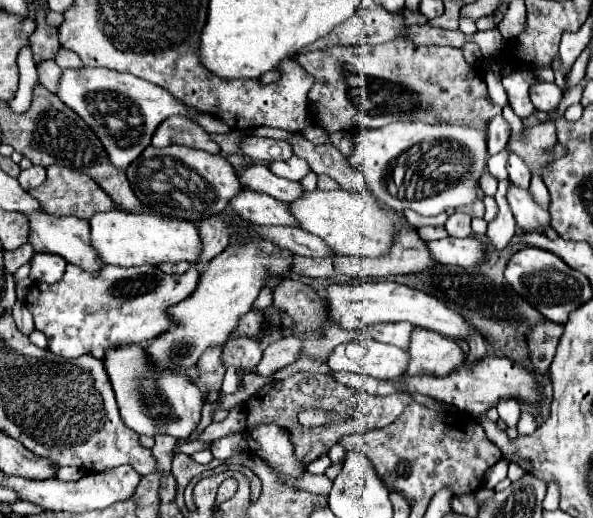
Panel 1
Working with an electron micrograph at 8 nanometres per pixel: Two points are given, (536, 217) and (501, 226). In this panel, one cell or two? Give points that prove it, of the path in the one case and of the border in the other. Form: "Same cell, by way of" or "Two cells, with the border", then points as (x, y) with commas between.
Two cells, with the border (511, 183), (510, 187), (508, 187), (508, 201), (518, 226), (518, 232)

